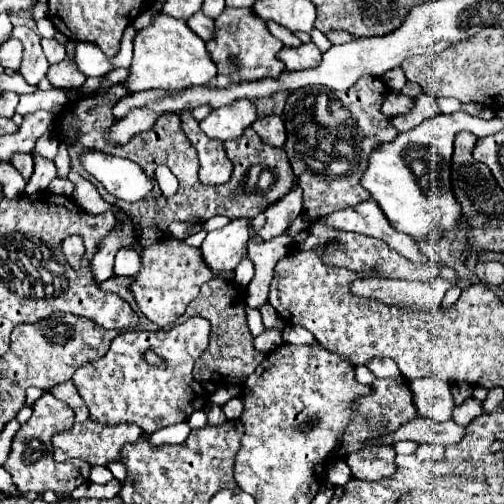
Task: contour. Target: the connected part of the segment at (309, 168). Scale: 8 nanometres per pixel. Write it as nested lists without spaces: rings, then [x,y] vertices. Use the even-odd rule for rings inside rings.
[[[363,76],[345,92],[331,92],[327,88],[311,86],[311,88],[301,88],[301,90],[289,94],[287,106],[285,106],[287,122],[293,122],[295,110],[303,102],[303,96],[307,98],[311,92],[325,92],[329,98],[335,98],[339,102],[337,136],[331,134],[327,128],[325,128],[325,136],[307,136],[307,130],[309,130],[307,124],[303,124],[303,122],[285,124],[285,128],[287,128],[285,152],[289,156],[297,182],[303,190],[303,210],[309,220],[315,220],[329,212],[343,210],[343,208],[369,200],[369,192],[365,188],[361,188],[361,184],[359,184],[359,180],[367,168],[369,152],[375,150],[377,146],[381,146],[383,142],[391,142],[397,136],[397,130],[389,124],[389,118],[383,116],[379,110],[387,96],[387,88],[385,88],[383,80],[377,76]]]

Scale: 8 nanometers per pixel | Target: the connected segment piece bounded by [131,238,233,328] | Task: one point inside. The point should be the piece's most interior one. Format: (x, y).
(171, 274)

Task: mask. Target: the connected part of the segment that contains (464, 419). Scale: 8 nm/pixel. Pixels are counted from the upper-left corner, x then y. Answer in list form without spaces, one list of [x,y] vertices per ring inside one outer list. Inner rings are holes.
[[[469,398],[469,400],[465,400],[461,406],[455,406],[455,410],[453,410],[453,420],[455,420],[457,424],[461,424],[461,426],[467,426],[471,420],[475,420],[475,418],[481,416],[481,414],[485,414],[485,412],[483,412],[483,404],[477,402],[475,398]]]

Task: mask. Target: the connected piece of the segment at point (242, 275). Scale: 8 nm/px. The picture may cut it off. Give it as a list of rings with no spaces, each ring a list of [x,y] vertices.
[[[245,256],[243,260],[241,260],[241,264],[235,268],[235,284],[241,288],[241,290],[245,290],[247,288],[247,284],[253,280],[253,262]]]

